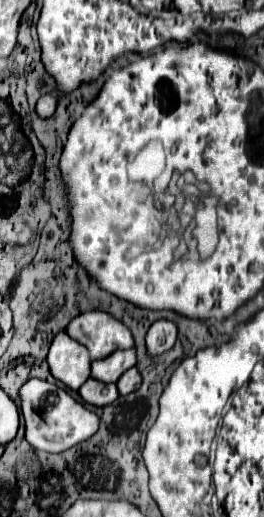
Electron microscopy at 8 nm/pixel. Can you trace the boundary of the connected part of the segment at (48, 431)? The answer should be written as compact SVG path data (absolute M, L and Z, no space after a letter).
M30 378L20 388L20 408L26 420L26 440L32 448L42 452L64 452L78 442L84 442L98 430L98 416L76 402L64 388L46 380Z

